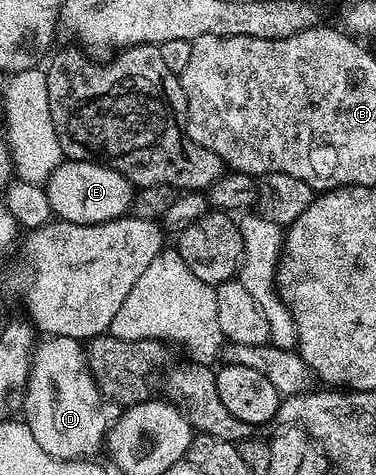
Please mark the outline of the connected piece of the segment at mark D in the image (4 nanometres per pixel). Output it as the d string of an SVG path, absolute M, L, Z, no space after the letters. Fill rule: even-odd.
M43 337L35 344L31 352L31 368L27 378L27 392L23 394L22 418L27 424L29 433L33 433L33 441L58 459L87 459L95 457L98 451L104 450L107 433L113 422L112 404L101 393L97 381L87 363L87 352L84 344L73 337Z

